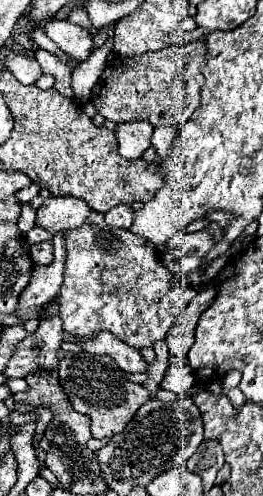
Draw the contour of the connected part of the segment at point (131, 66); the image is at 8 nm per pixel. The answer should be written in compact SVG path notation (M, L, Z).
M185 43L169 45L159 51L147 51L143 55L121 57L115 55L113 61L103 69L97 85L91 91L91 103L97 113L113 123L125 121L147 121L153 127L161 125L183 125L195 107L199 107L199 91L205 83L201 69L207 59L207 45Z

